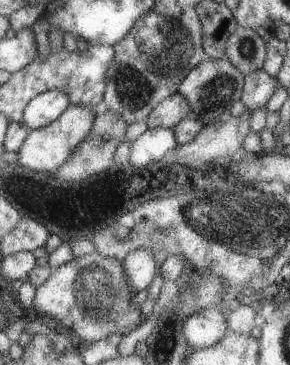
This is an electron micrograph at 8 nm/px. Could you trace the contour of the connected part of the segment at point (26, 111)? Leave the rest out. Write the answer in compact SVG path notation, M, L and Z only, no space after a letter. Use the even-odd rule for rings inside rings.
M45 90L29 100L23 108L20 122L30 131L45 127L57 119L69 105L68 97L61 90Z

